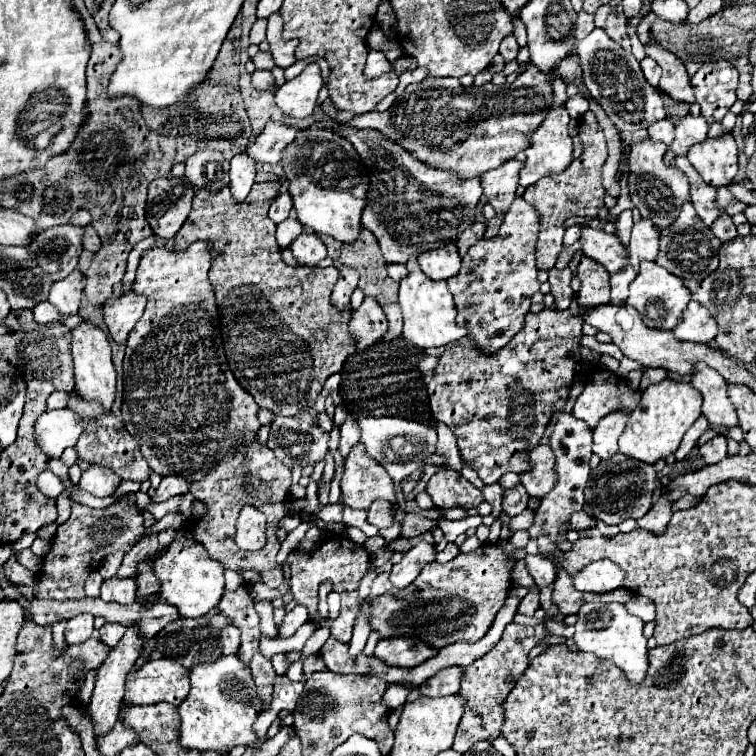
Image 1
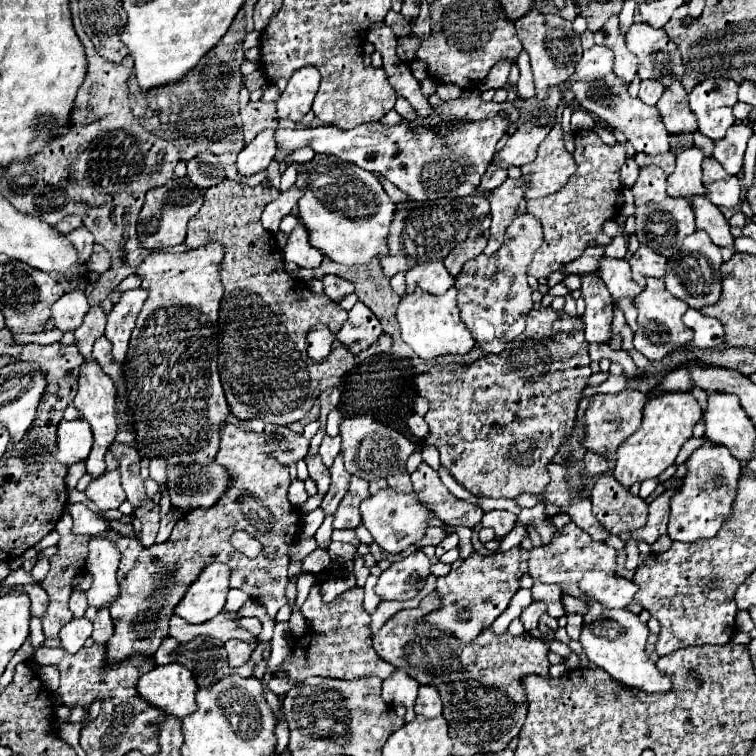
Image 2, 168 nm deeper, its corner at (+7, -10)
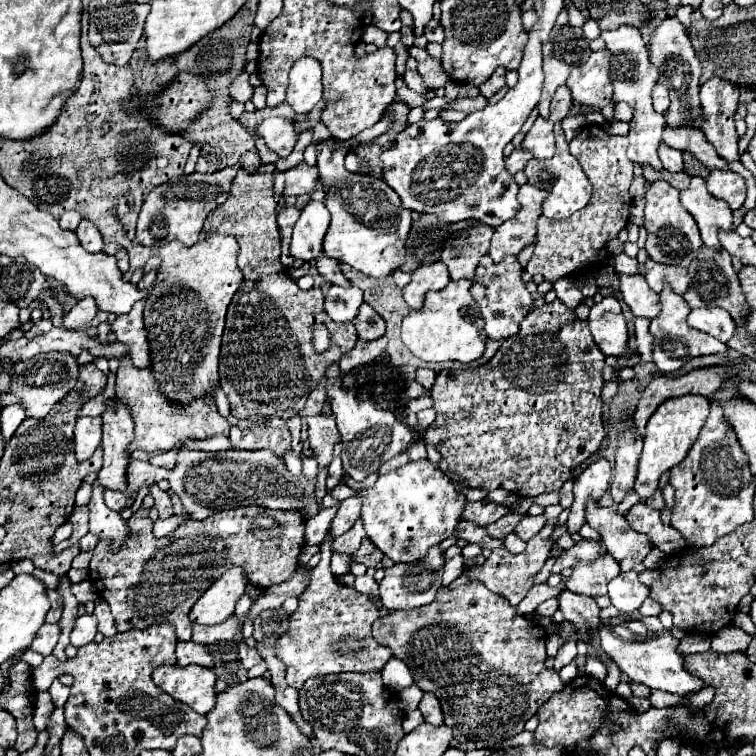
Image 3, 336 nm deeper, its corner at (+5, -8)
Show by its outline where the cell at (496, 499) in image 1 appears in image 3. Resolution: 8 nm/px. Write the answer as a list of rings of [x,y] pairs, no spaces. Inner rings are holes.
[[[526,514],[526,516],[516,524],[514,534],[516,534],[520,540],[528,542],[534,534],[538,534],[538,532],[542,530],[544,524],[546,524],[546,518],[544,518],[544,516],[530,516],[530,514]]]

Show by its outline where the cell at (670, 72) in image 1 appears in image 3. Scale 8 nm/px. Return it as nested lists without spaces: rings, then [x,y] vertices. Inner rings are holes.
[[[666,124],[664,126],[664,142],[672,148],[692,152],[702,164],[706,164],[706,168],[720,168],[720,170],[728,168],[726,160],[720,158],[716,154],[716,150],[712,150],[712,144],[704,138],[704,132],[700,132],[698,128],[692,128],[692,126],[672,128]]]

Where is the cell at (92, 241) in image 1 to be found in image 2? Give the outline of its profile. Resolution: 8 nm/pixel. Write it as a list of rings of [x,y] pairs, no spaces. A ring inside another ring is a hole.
[[[100,244],[94,246],[94,252],[88,260],[88,268],[92,274],[102,274],[110,268],[110,252],[106,248],[102,248]]]

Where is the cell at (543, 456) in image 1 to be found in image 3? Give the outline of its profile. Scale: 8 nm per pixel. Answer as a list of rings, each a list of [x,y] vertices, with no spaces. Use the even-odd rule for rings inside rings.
[[[588,500],[586,504],[586,522],[602,536],[602,544],[608,548],[608,554],[618,560],[624,572],[632,570],[652,550],[646,534],[632,530],[624,522],[622,514],[602,508],[594,500]]]

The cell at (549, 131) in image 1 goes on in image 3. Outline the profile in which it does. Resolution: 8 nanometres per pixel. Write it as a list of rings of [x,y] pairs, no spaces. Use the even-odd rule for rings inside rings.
[[[558,136],[558,142],[556,142],[556,154],[552,160],[530,160],[528,166],[524,168],[526,176],[528,176],[528,182],[546,190],[548,192],[548,198],[544,200],[542,204],[542,212],[544,216],[548,218],[568,218],[570,214],[574,214],[576,210],[584,208],[590,200],[590,192],[592,192],[592,184],[588,182],[588,178],[584,176],[582,168],[580,168],[580,162],[568,152],[568,142],[564,140],[564,136]],[[546,170],[546,172],[544,172]],[[546,174],[546,178],[544,178]]]

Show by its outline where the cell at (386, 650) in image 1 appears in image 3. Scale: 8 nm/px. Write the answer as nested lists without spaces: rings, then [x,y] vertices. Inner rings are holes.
[[[456,578],[450,586],[442,586],[428,606],[416,610],[396,610],[378,618],[372,626],[374,638],[392,650],[396,658],[406,662],[414,676],[414,684],[438,696],[444,712],[444,724],[452,728],[452,748],[492,748],[522,732],[528,718],[546,702],[556,690],[564,688],[556,670],[548,670],[546,660],[546,632],[538,624],[528,624],[506,598],[490,592],[482,582]]]

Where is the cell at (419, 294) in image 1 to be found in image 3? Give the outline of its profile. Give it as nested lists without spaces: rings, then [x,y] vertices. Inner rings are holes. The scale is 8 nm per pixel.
[[[470,280],[450,282],[444,290],[428,292],[422,308],[410,310],[410,314],[402,320],[402,342],[414,356],[426,362],[474,362],[482,356],[486,344],[486,334],[482,330],[484,320],[480,318],[480,310],[476,310],[476,302],[468,292],[470,286]]]

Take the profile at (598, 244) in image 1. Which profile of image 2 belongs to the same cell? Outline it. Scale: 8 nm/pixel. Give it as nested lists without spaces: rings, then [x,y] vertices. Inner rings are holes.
[[[600,258],[600,268],[598,274],[606,288],[610,290],[612,298],[630,298],[634,300],[638,292],[642,292],[642,286],[638,286],[632,280],[630,264],[628,260],[616,260],[616,258]]]

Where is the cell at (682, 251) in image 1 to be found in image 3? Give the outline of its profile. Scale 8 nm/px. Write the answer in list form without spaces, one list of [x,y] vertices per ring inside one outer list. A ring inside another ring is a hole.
[[[700,246],[696,258],[688,266],[688,274],[690,274],[690,286],[684,292],[684,300],[690,304],[690,308],[694,308],[694,306],[720,306],[732,314],[732,318],[736,320],[736,326],[740,328],[746,306],[744,306],[744,292],[740,290],[738,274],[732,268],[732,256],[724,248],[714,250],[708,246]]]

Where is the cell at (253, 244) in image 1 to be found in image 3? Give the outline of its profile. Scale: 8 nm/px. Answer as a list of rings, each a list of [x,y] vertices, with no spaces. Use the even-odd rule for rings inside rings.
[[[262,164],[254,174],[240,169],[232,182],[228,200],[206,216],[204,228],[202,228],[202,232],[214,230],[222,234],[234,234],[240,247],[237,258],[238,266],[244,275],[244,282],[228,306],[222,352],[220,352],[220,388],[228,396],[232,416],[236,418],[248,418],[256,410],[260,410],[264,416],[278,416],[282,420],[296,416],[304,408],[308,394],[324,380],[326,368],[340,362],[340,358],[346,352],[350,352],[358,340],[354,324],[334,322],[324,312],[324,296],[318,288],[300,290],[298,284],[290,278],[288,268],[280,264],[280,232],[276,224],[276,214],[274,214],[276,210],[273,190],[275,168],[274,164]],[[314,322],[324,322],[332,330],[330,332],[332,346],[322,354],[316,354],[316,350],[312,348]]]

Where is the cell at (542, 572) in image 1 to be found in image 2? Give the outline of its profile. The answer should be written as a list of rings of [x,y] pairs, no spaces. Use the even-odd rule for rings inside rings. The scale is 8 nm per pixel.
[[[534,582],[532,586],[532,596],[534,600],[540,600],[548,606],[548,614],[554,618],[560,618],[566,614],[566,610],[562,608],[562,590],[556,584],[542,584],[542,582]]]

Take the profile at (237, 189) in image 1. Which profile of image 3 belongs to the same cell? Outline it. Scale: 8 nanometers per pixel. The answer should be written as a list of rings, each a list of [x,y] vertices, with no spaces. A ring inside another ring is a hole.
[[[268,118],[268,120],[264,120],[256,128],[256,134],[262,136],[262,140],[266,142],[266,146],[270,150],[280,152],[282,158],[286,158],[296,144],[294,124],[288,122],[286,118]]]

